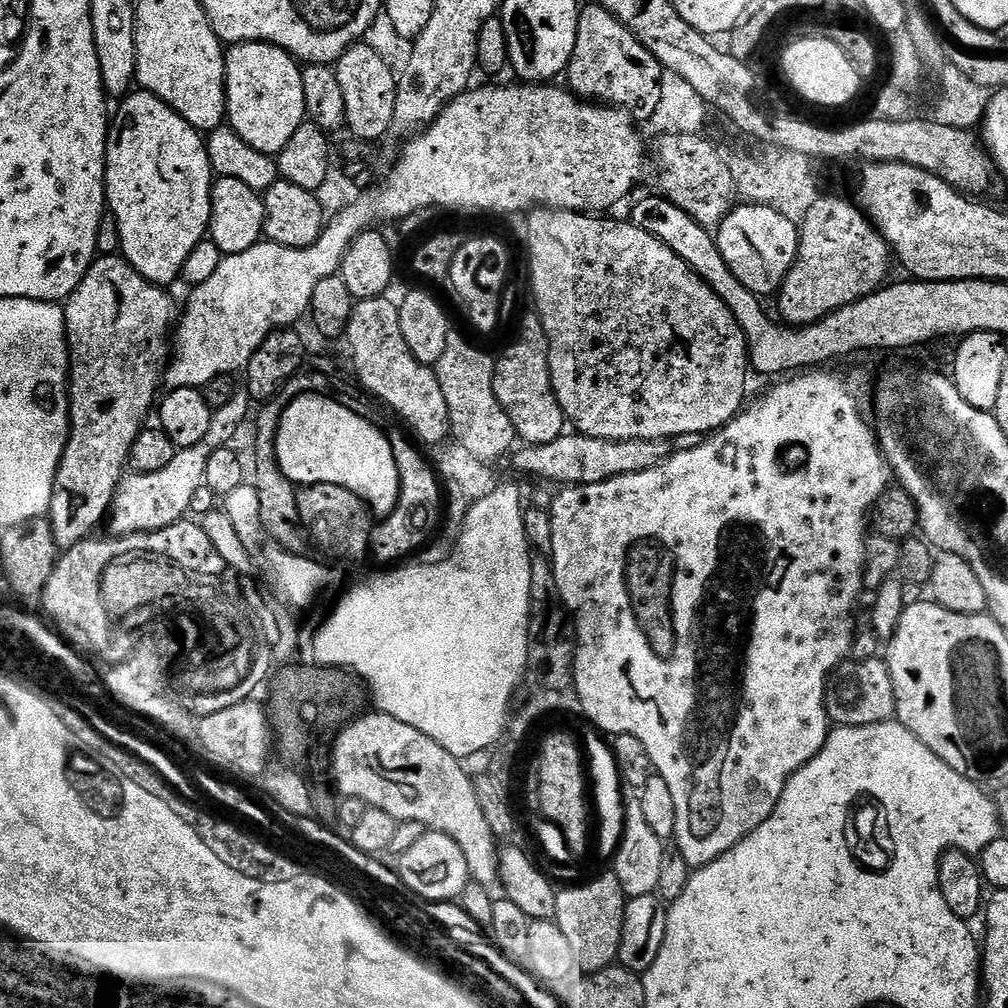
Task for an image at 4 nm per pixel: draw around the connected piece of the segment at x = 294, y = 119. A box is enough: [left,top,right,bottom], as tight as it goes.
[224,44,306,158]

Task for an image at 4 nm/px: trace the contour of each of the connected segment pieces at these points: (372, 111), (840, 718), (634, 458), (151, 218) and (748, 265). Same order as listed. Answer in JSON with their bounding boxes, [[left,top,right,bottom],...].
[[334,44,397,142],[824,658,896,728],[511,431,670,486],[104,90,214,286],[715,203,800,298]]

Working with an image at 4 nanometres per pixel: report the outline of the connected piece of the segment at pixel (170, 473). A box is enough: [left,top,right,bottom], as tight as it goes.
[110,390,252,537]

